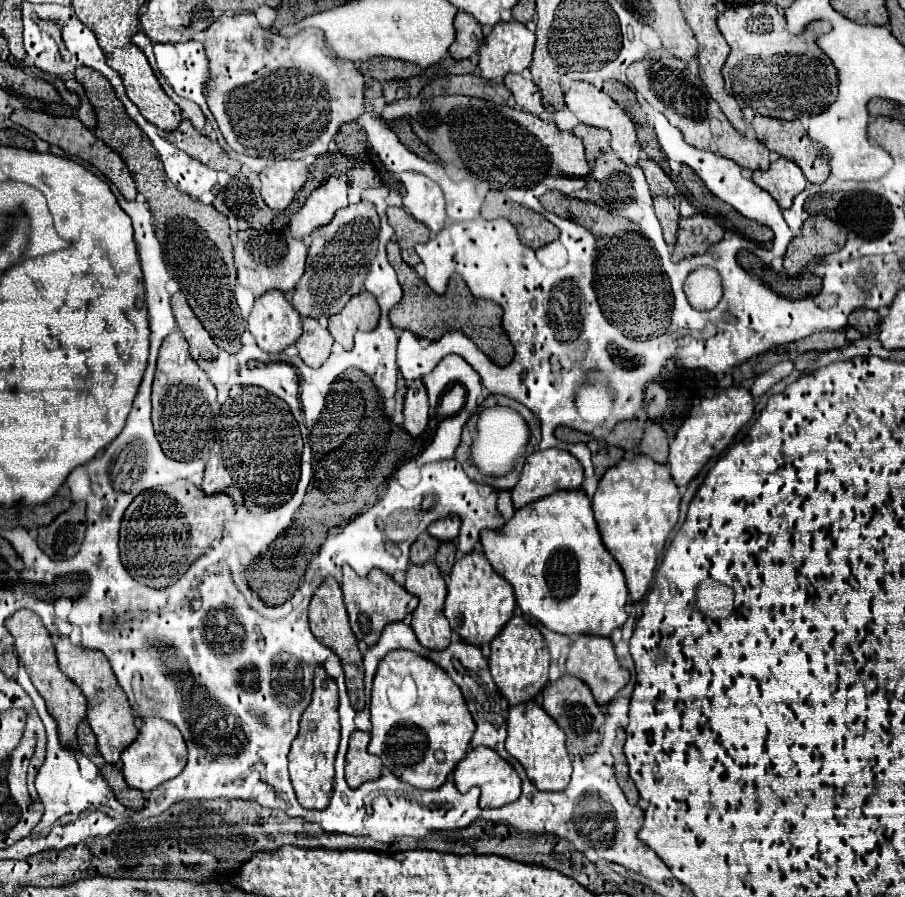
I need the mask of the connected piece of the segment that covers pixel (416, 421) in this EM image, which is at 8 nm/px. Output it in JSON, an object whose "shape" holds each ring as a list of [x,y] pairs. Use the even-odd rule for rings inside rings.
{"shape":[[[416,379],[404,399],[404,431],[410,437],[420,437],[428,425],[428,395],[424,391],[422,379]]]}

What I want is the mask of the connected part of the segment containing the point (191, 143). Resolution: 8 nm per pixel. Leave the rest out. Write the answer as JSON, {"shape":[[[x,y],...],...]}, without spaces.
{"shape":[[[188,121],[180,123],[180,131],[168,133],[168,141],[174,143],[184,153],[192,155],[194,159],[202,161],[204,165],[212,167],[212,169],[226,171],[232,177],[240,173],[242,165],[238,161],[230,159],[226,155],[226,151],[216,141],[210,141],[206,135],[202,135],[200,131],[196,131],[192,127],[192,123],[188,123]]]}

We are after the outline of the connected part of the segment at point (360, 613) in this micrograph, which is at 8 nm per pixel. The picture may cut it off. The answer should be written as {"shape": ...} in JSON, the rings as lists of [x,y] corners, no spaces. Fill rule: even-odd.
{"shape":[[[344,565],[342,573],[342,593],[344,605],[348,609],[350,627],[356,639],[368,647],[378,643],[380,633],[386,625],[402,621],[406,615],[412,615],[418,605],[418,599],[414,595],[410,595],[402,585],[398,585],[390,575],[384,575],[384,571],[380,569],[372,569],[368,577],[358,577],[350,565]]]}

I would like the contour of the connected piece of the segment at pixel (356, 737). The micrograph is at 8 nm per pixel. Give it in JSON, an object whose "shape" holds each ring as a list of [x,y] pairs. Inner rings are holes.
{"shape":[[[354,731],[350,735],[350,747],[346,753],[346,781],[352,789],[366,781],[374,781],[382,775],[380,757],[368,753],[370,733]]]}

